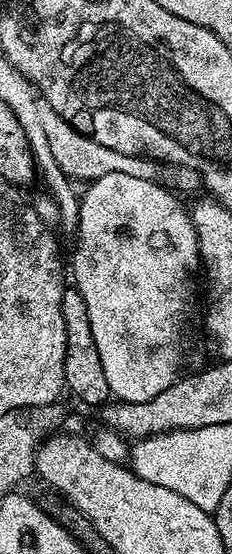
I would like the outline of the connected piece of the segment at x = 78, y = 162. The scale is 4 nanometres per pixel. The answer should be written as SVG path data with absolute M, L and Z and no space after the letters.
M44 98L36 99L37 116L41 122L42 131L45 132L46 143L49 144L50 153L54 156L54 161L58 163L58 167L67 174L70 179L84 181L83 183L91 183L98 178L102 178L108 174L126 174L135 175L140 179L158 182L166 189L175 190L177 166L168 162L160 162L153 158L142 155L128 156L125 153L113 151L108 147L94 140L89 134L74 128L71 122L62 119L60 115L53 111Z

